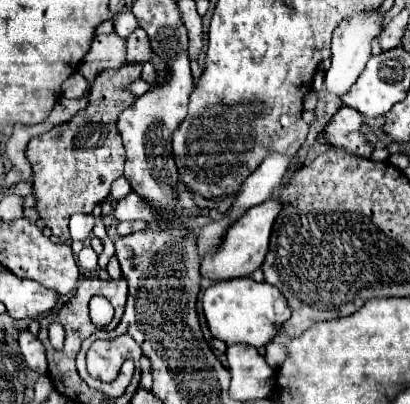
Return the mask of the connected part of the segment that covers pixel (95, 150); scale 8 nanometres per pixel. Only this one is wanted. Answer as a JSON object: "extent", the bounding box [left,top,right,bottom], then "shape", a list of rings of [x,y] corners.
{"extent":[25,64,141,242],"shape":[[[125,64],[117,70],[99,72],[91,86],[87,108],[75,114],[69,122],[31,138],[27,146],[25,156],[33,168],[35,210],[45,226],[51,228],[53,236],[63,242],[69,240],[71,214],[91,214],[93,208],[109,196],[111,182],[123,176],[125,148],[115,124],[117,116],[133,104],[135,96],[127,90],[127,84],[139,76],[141,64]]]}

